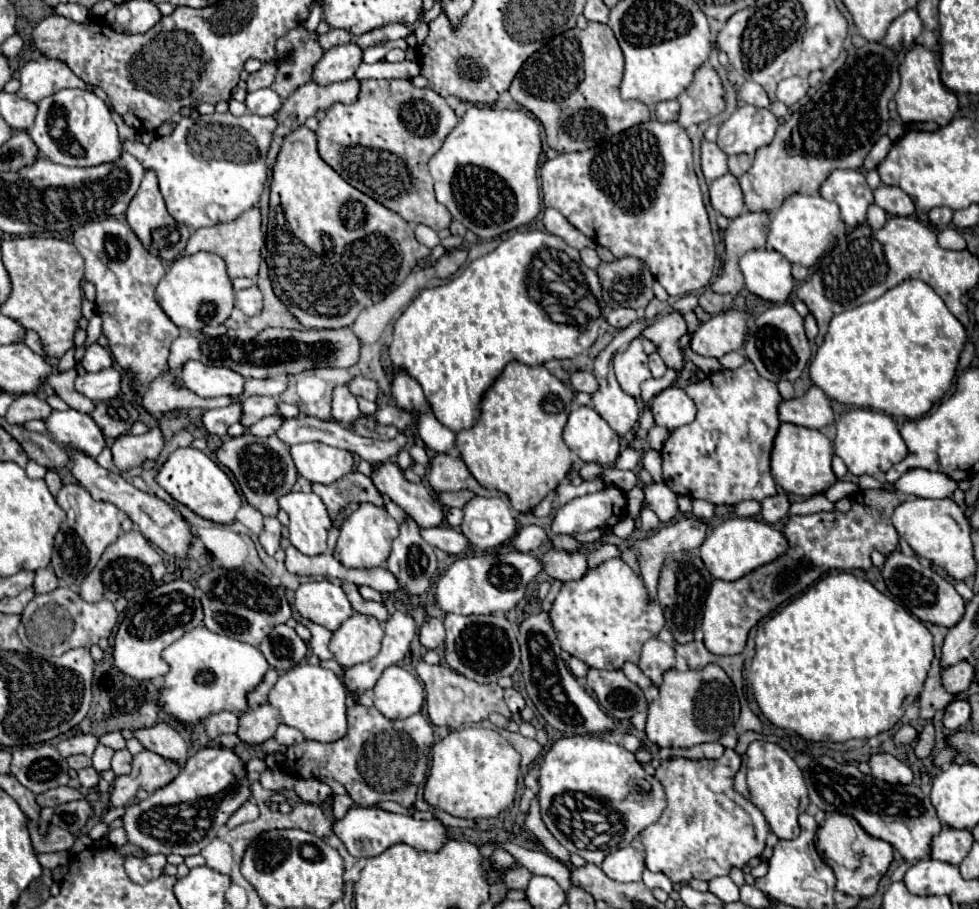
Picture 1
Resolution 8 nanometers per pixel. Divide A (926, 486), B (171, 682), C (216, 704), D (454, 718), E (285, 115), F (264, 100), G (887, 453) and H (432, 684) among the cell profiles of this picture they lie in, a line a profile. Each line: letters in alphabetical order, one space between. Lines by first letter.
A
B C
D H
E
F
G

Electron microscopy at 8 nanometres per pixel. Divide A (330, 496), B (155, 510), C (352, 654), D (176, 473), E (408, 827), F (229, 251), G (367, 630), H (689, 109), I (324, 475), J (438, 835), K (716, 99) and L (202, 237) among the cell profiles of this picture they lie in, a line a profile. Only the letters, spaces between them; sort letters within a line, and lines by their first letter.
A
B
C G
D
E J
F L
H K
I

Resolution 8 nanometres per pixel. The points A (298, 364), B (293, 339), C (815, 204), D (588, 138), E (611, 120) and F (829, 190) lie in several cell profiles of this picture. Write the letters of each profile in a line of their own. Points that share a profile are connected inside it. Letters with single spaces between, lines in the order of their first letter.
A B
C
D E
F

